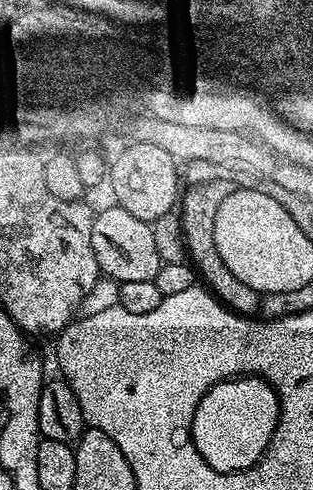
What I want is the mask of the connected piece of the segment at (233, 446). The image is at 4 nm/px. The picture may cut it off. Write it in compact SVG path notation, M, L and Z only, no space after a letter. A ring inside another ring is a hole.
M254 376L226 378L224 382L209 387L205 396L201 396L201 404L197 404L197 412L193 416L191 439L197 452L201 452L205 464L209 464L209 468L222 474L238 474L239 462L235 462L235 458L247 458L250 466L255 466L261 461L267 452L263 438L259 438L259 434L263 434L263 406L279 406L279 402L267 402L267 390L270 386L264 378ZM235 418L239 418L239 422L243 422L243 426L239 426L239 430L235 430Z

